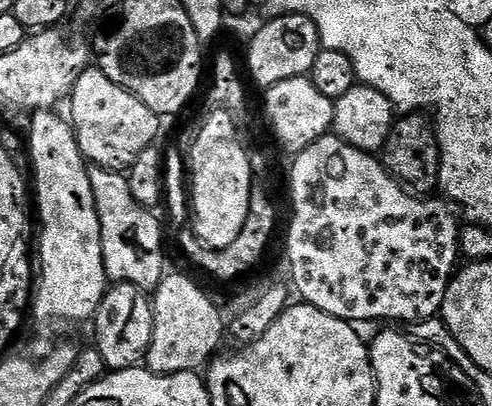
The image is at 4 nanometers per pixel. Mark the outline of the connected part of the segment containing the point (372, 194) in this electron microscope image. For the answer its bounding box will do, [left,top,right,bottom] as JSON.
[288,135,461,323]

